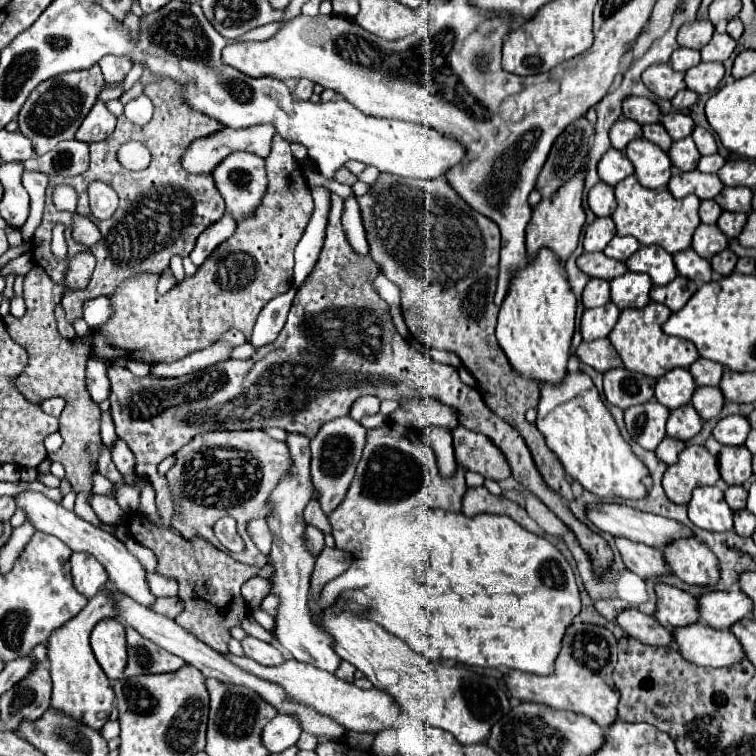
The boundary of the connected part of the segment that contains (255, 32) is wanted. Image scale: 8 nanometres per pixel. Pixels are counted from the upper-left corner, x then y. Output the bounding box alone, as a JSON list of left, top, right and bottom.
[237,23,283,41]

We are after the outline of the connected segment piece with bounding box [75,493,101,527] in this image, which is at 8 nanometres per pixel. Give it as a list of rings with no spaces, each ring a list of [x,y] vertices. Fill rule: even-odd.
[[[79,493],[77,495],[77,499],[75,499],[75,513],[79,515],[79,517],[83,517],[85,521],[89,521],[89,523],[93,523],[95,527],[99,527],[101,525],[101,521],[99,521],[99,517],[95,515],[95,511],[87,505],[87,493]]]

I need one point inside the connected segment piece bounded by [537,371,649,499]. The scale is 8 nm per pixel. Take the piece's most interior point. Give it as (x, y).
(578, 428)

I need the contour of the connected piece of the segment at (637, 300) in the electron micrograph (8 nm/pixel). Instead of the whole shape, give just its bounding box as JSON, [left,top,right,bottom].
[611,271,653,309]

